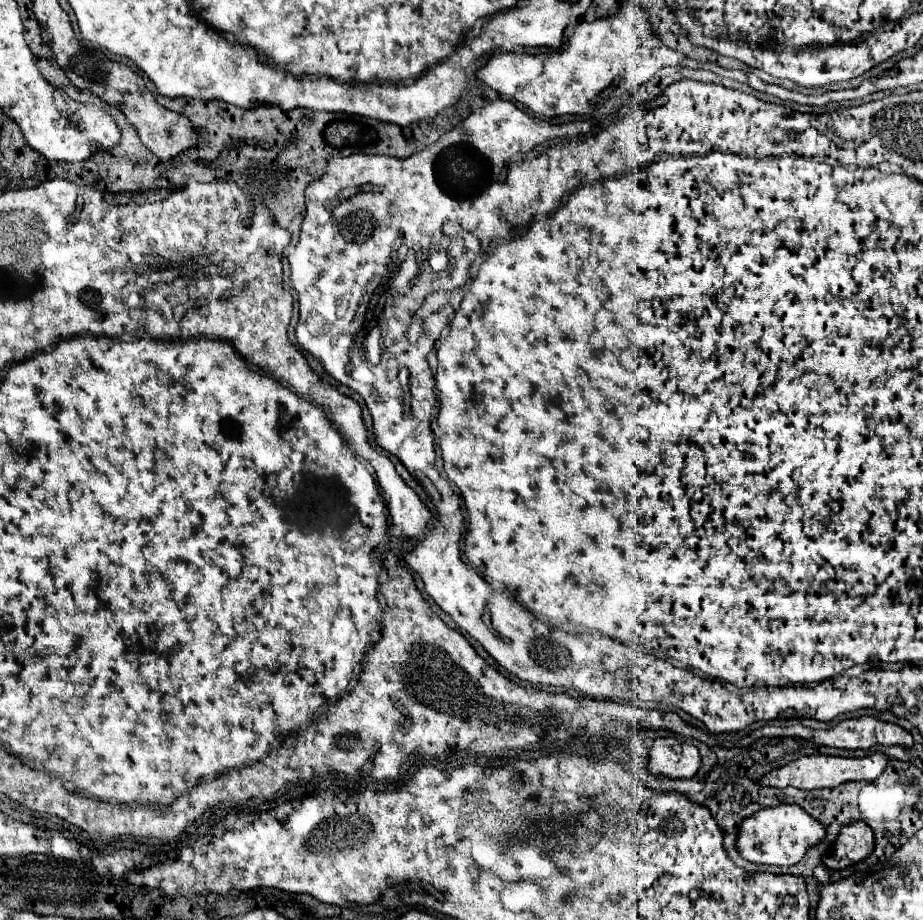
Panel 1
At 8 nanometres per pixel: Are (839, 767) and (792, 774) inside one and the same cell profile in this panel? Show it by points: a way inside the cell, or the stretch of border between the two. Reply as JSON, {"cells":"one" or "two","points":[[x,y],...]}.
{"cells":"one","points":[[815,766]]}

